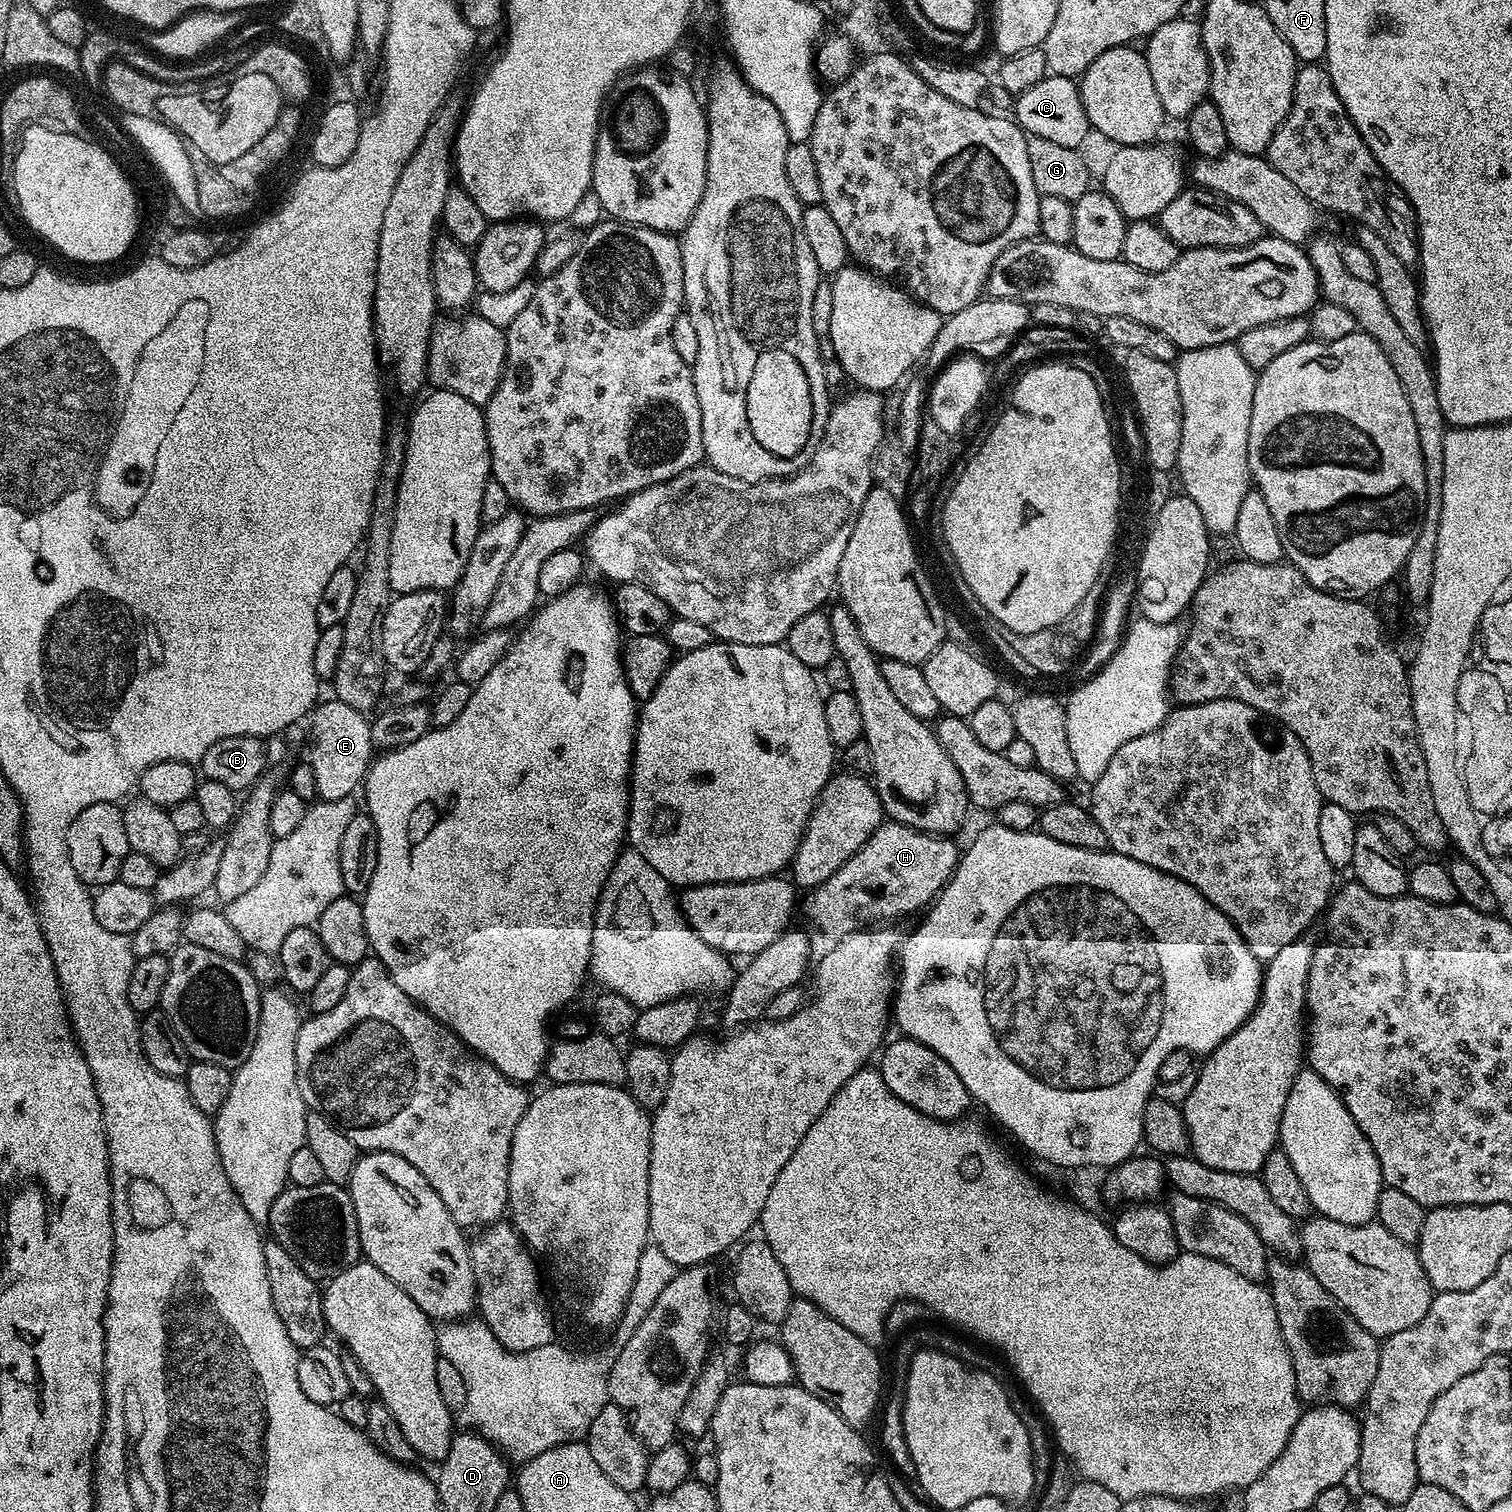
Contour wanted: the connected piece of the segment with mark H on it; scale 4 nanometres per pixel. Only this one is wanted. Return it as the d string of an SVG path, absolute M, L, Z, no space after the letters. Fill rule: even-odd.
M885 822L866 838L862 845L848 861L844 863L826 882L811 889L808 896L803 897L802 912L804 916L824 936L839 938L855 932L863 932L865 928L884 926L896 922L899 916L908 916L911 912L927 909L939 896L944 885L952 878L962 855L961 849L956 849L955 839L948 836L938 836L935 832L920 832L905 824Z

